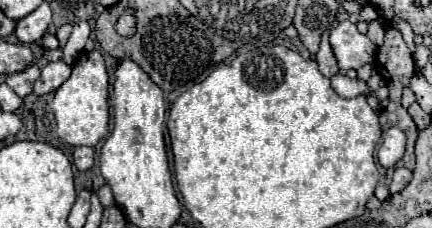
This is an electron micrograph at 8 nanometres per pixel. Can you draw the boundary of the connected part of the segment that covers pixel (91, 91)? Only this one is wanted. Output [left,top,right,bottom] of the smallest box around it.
[51,52,109,146]

